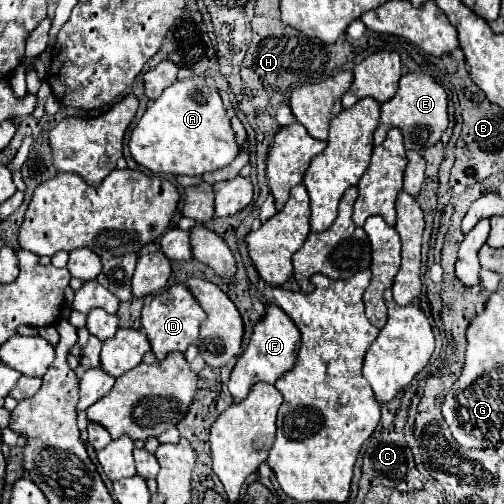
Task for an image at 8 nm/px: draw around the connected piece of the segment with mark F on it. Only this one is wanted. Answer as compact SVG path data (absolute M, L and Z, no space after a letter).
M269 304L267 314L261 318L261 322L255 326L253 336L249 340L247 350L239 356L231 378L229 378L229 392L235 398L235 402L241 402L243 396L247 396L257 382L267 382L275 384L285 372L289 372L299 356L299 344L301 344L301 332L299 328L291 322L291 318L277 306Z

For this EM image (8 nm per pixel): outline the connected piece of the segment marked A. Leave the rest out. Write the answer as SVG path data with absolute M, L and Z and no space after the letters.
M201 76L177 80L143 114L131 132L131 156L155 174L201 176L231 164L237 154L237 138L221 96Z

